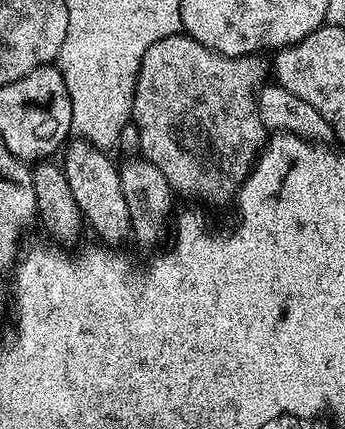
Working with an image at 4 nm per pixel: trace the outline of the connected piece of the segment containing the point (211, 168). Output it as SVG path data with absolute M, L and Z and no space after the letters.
M184 34L155 42L141 59L131 124L134 129L137 127L140 155L163 173L174 193L181 195L182 192L193 199L190 201L202 205L232 205L236 201L238 191L255 167L267 139L265 123L257 113L257 89L267 80L267 64L261 60L264 59L257 54L224 56Z

